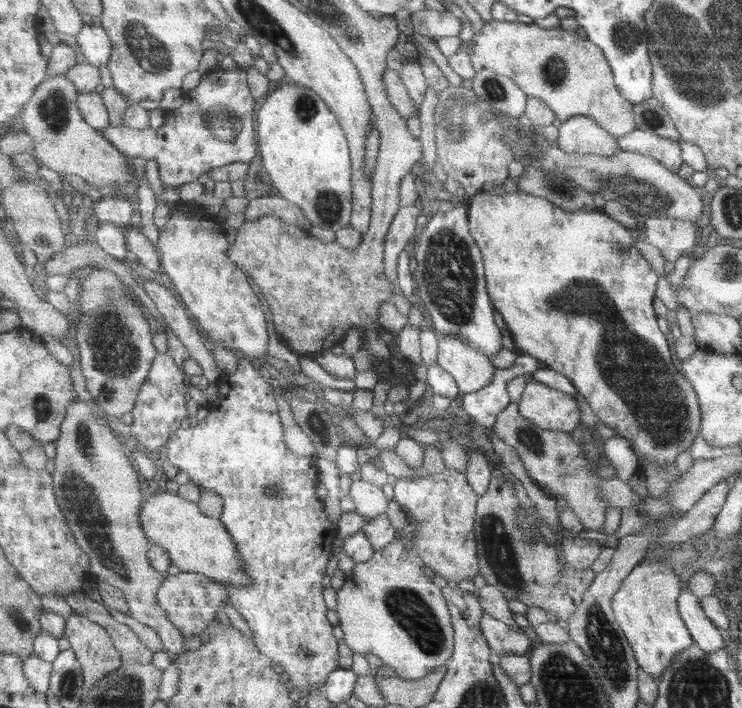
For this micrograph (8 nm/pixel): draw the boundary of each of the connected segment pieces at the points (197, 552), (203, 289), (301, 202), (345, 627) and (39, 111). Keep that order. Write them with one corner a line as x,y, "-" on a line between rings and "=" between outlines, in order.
155,492
153,497
144,499
140,515
150,542
165,547
173,564
180,571
205,575
219,583
235,586
249,584
245,566
239,558
240,552
232,534
221,519
206,515
197,502
191,502
170,492
163,494
=
175,208
171,220
159,232
157,250
160,255
161,271
164,271
174,283
178,296
182,298
189,314
202,327
208,340
225,349
239,351
249,356
263,356
269,350
269,322
263,310
263,298
255,285
251,286
245,271
229,258
230,243
225,238
224,225
217,219
214,221
195,219
182,208
=
283,79
275,84
258,111
258,150
262,171
271,180
272,190
300,206
313,226
329,228
334,233
351,226
353,192
352,148
340,119
317,92
=
395,539
385,548
375,551
367,562
354,562
343,575
341,588
335,591
335,611
344,640
355,652
375,654
405,680
421,680
436,668
448,665
455,651
455,630
448,602
442,588
431,581
431,574
403,541
=
65,75
48,76
37,87
18,119
22,129
34,140
34,158
39,166
59,175
77,175
92,187
116,187
125,193
125,185
133,180
125,162
126,155
83,118
77,102
79,96
75,83

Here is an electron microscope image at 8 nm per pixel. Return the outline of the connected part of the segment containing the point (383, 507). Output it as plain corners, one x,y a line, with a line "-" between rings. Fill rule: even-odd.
354,477
348,495
355,504
356,511
367,520
385,514
389,508
389,500
385,498
383,488

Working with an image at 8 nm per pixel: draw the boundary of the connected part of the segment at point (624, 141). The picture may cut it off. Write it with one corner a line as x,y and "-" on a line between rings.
637,128
625,136
615,137
615,140
621,151
650,156
673,174
676,174
681,166
681,149
678,141

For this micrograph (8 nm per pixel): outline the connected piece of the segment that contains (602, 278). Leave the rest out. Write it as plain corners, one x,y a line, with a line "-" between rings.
498,191
475,192
467,198
468,231
475,241
481,255
481,262
485,268
485,279
488,282
488,296
492,300
493,307
502,318
506,329
513,341
514,350
517,350
533,360
543,364
544,367
562,374
577,389
589,405
591,412
599,418
604,426
615,430
617,435
623,437
633,449
638,463
637,472
643,475
640,464
655,464
663,466
670,464
679,452
689,452
691,441
699,435
701,424
701,412
698,409
696,394
687,379
679,373
671,362
669,344
667,336
658,330
656,316
652,308
655,284
659,278
653,272
649,263
638,253
632,245
632,239
627,228
622,224
611,220
605,213
599,210
585,212
565,212
558,206
551,204
544,198
539,198
523,191
515,191
511,194
499,194

